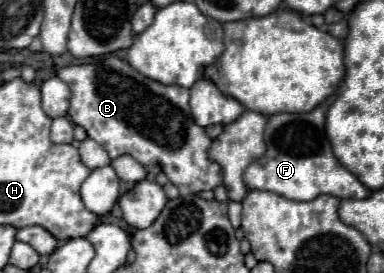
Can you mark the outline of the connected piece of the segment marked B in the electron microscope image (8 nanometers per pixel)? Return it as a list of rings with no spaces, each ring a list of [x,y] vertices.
[[[108,56],[96,64],[64,66],[58,70],[58,76],[72,88],[72,108],[68,116],[88,132],[88,138],[102,144],[112,160],[130,154],[142,166],[160,164],[170,182],[188,186],[192,194],[214,190],[222,184],[220,166],[208,158],[212,140],[204,128],[192,120],[188,88],[166,86],[140,76],[138,70],[118,56]]]

